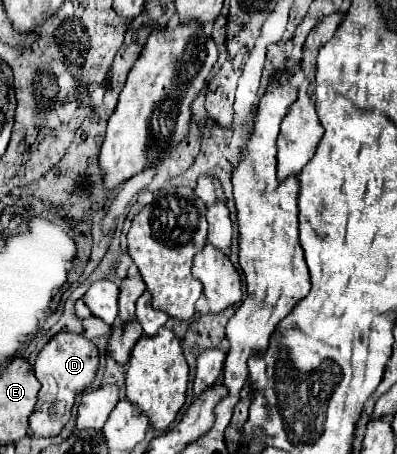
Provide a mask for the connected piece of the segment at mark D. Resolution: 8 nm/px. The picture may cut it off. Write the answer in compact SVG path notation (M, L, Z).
M69 331L57 333L41 349L35 361L35 377L41 383L41 391L39 391L39 401L35 405L35 411L29 417L29 427L35 437L59 435L59 431L65 427L65 423L71 417L75 397L95 381L97 369L99 369L99 351L95 343L89 341L85 335L77 335Z

